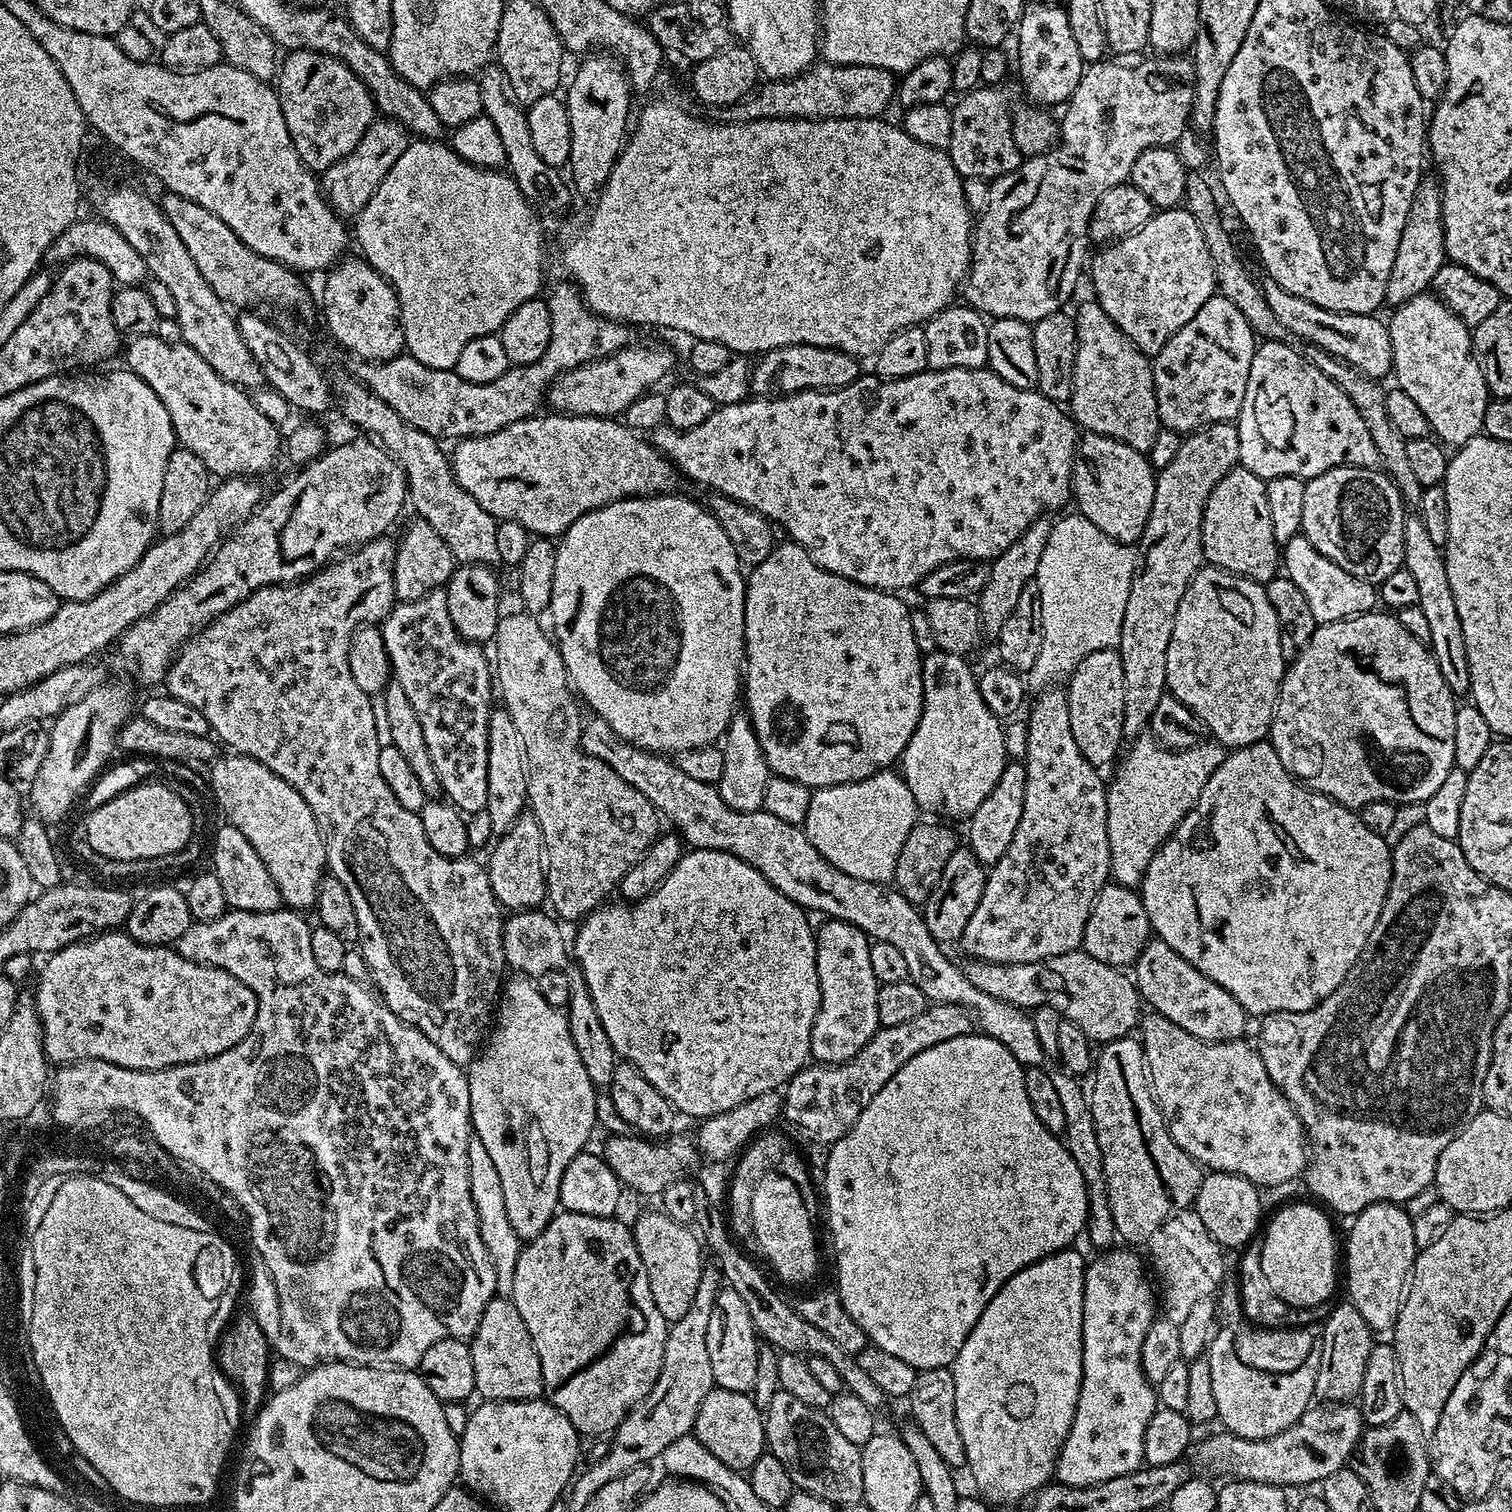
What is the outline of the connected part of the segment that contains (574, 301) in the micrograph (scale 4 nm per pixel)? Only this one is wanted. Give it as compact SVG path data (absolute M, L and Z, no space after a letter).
M567 283L554 285L548 296L546 292L552 323L552 337L550 346L546 346L546 354L542 354L542 358L533 364L509 367L508 372L502 374L502 378L494 378L494 382L466 382L466 378L454 370L422 366L422 362L407 354L379 362L352 358L349 359L347 371L375 396L382 398L382 402L391 406L403 420L410 422L410 426L436 437L437 441L459 442L473 436L494 434L514 422L537 415L545 407L548 387L563 372L629 347L629 325L619 320L607 320L593 312L584 303L577 285Z

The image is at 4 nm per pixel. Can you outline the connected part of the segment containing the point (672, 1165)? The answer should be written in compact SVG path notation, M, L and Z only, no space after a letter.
M639 1134L631 1136L607 1137L602 1155L604 1161L614 1170L614 1174L620 1179L625 1189L633 1188L644 1196L659 1197L666 1186L675 1180L683 1180L689 1175L688 1171L698 1161L698 1149L696 1141L691 1135L669 1135L667 1138L645 1138Z

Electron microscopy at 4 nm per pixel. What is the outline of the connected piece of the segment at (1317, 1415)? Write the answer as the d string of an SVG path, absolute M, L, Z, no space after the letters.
M1355 1403L1309 1406L1282 1434L1274 1434L1265 1440L1247 1440L1233 1436L1227 1430L1219 1430L1205 1440L1197 1439L1190 1449L1190 1460L1208 1472L1220 1476L1277 1486L1288 1484L1319 1485L1330 1474L1345 1467L1351 1461L1366 1425Z

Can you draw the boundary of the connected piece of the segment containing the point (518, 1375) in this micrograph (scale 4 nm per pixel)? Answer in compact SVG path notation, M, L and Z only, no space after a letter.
M494 1298L484 1307L478 1330L470 1337L470 1345L474 1362L475 1391L484 1395L481 1397L485 1401L538 1400L544 1396L544 1379L536 1347L530 1338L530 1330L526 1330L526 1322L522 1322L522 1314L518 1314L518 1306L514 1306L511 1298Z

